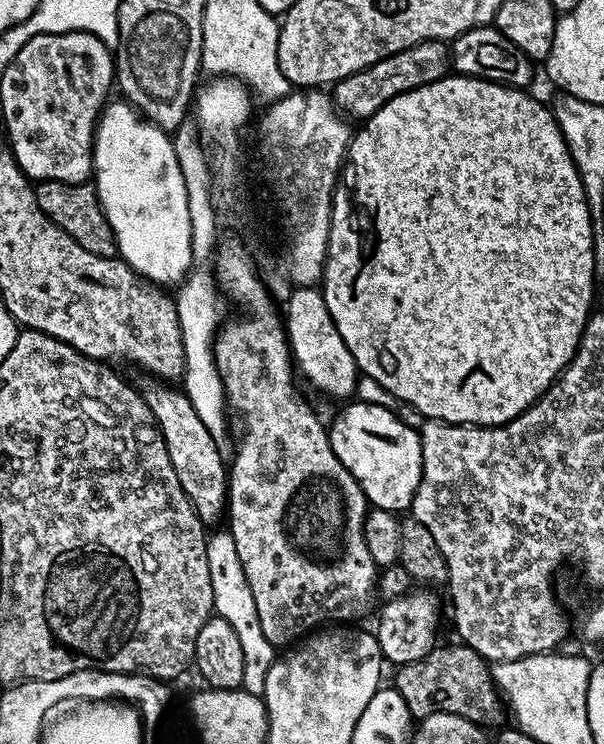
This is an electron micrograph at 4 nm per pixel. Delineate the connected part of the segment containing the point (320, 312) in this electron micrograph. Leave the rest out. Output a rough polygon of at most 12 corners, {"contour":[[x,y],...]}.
{"contour":[[295,287],[285,331],[299,371],[334,398],[360,371],[323,293]]}

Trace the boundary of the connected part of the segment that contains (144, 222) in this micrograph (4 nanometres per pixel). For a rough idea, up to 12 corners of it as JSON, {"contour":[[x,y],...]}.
{"contour":[[127,100],[96,121],[94,187],[119,259],[192,265],[173,137]]}

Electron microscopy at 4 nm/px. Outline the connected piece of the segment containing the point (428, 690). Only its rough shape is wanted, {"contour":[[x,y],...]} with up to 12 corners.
{"contour":[[463,642],[395,669],[413,718],[506,720],[489,661]]}

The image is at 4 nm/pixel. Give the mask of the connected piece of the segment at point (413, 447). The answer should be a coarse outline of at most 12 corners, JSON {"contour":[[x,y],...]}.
{"contour":[[345,403],[328,428],[373,508],[404,514],[420,434],[392,408]]}

